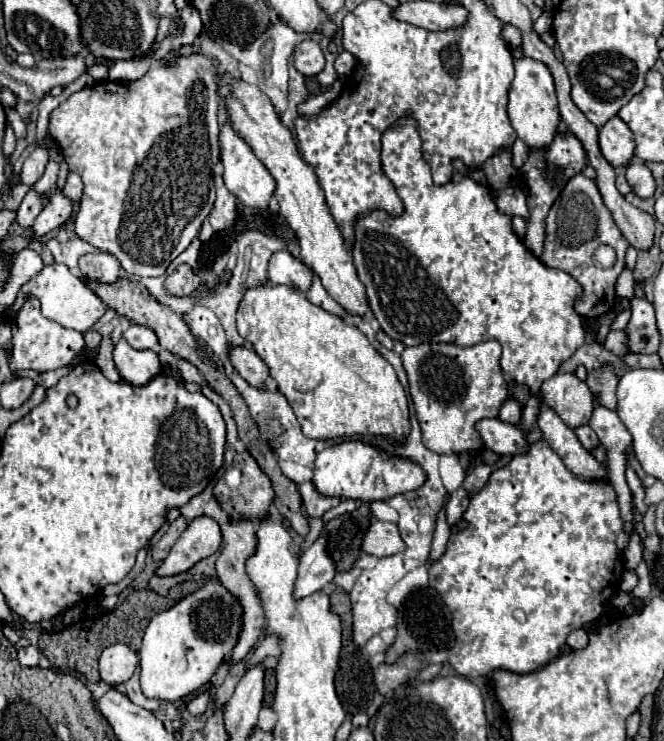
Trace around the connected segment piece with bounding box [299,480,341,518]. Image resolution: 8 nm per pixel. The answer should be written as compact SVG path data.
M311 480L299 484L299 492L301 492L301 498L303 498L303 508L305 508L307 514L313 516L313 518L321 518L327 510L331 510L333 506L337 506L337 504L341 502L339 498L319 494Z

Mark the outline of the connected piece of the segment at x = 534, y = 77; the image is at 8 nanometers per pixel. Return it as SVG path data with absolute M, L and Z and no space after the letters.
M525 56L513 58L513 64L515 64L515 78L511 82L511 94L509 94L511 126L529 148L549 148L549 144L553 142L553 136L557 134L557 126L561 118L549 68Z

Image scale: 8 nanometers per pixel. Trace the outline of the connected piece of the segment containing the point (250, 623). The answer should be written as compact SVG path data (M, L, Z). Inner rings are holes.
M241 518L241 520L229 520L223 524L223 546L221 546L221 554L217 558L217 578L221 580L221 584L233 592L239 602L243 604L243 632L239 636L239 644L233 648L231 656L227 656L227 660L239 662L245 660L245 656L251 652L251 648L257 644L259 636L261 636L261 628L263 628L263 608L261 608L261 600L257 594L257 588L253 586L253 582L249 580L247 572L245 572L245 560L255 552L257 546L257 538L255 538L255 522L249 518Z

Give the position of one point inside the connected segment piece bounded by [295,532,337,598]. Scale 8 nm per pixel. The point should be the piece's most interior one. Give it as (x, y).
(316, 570)

